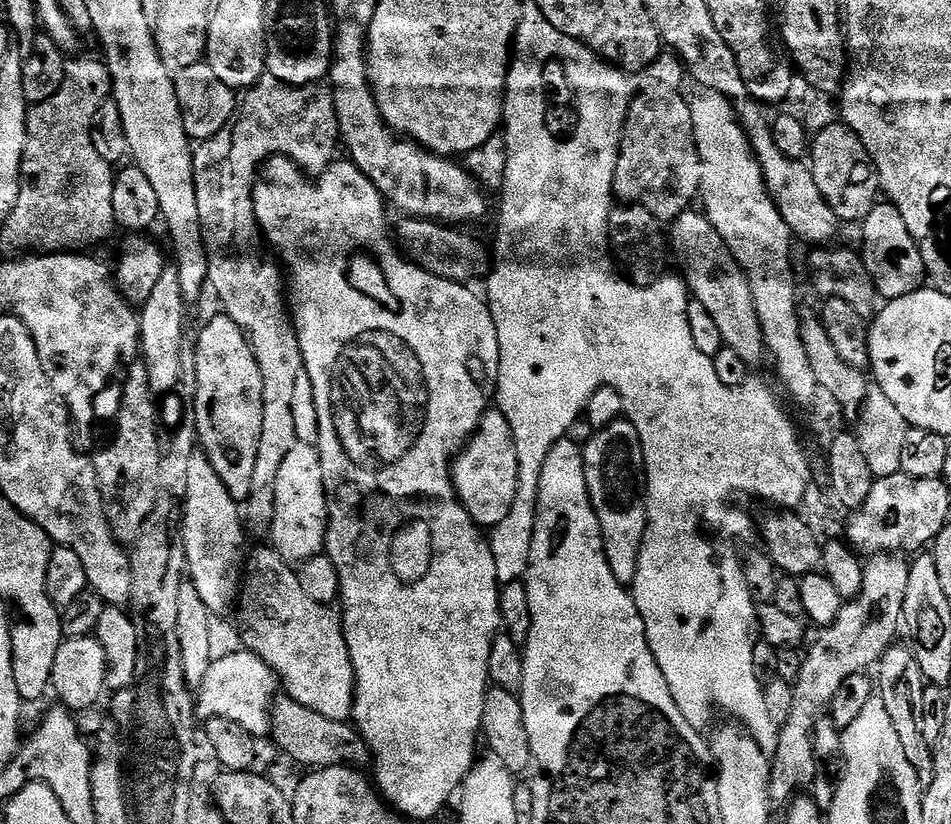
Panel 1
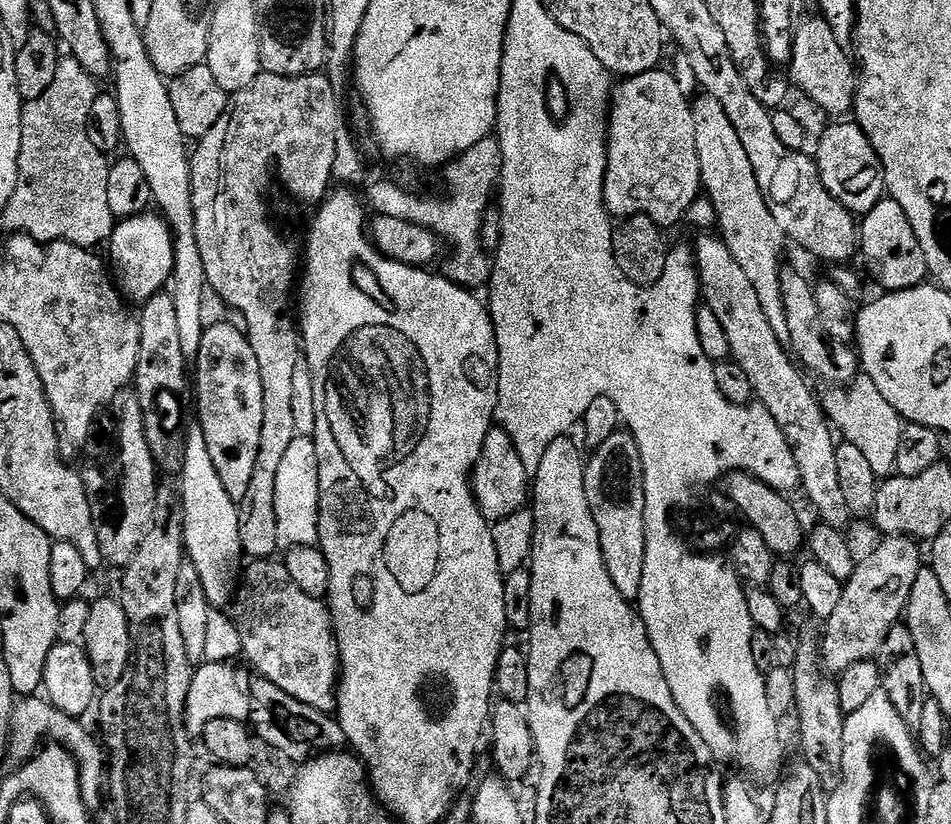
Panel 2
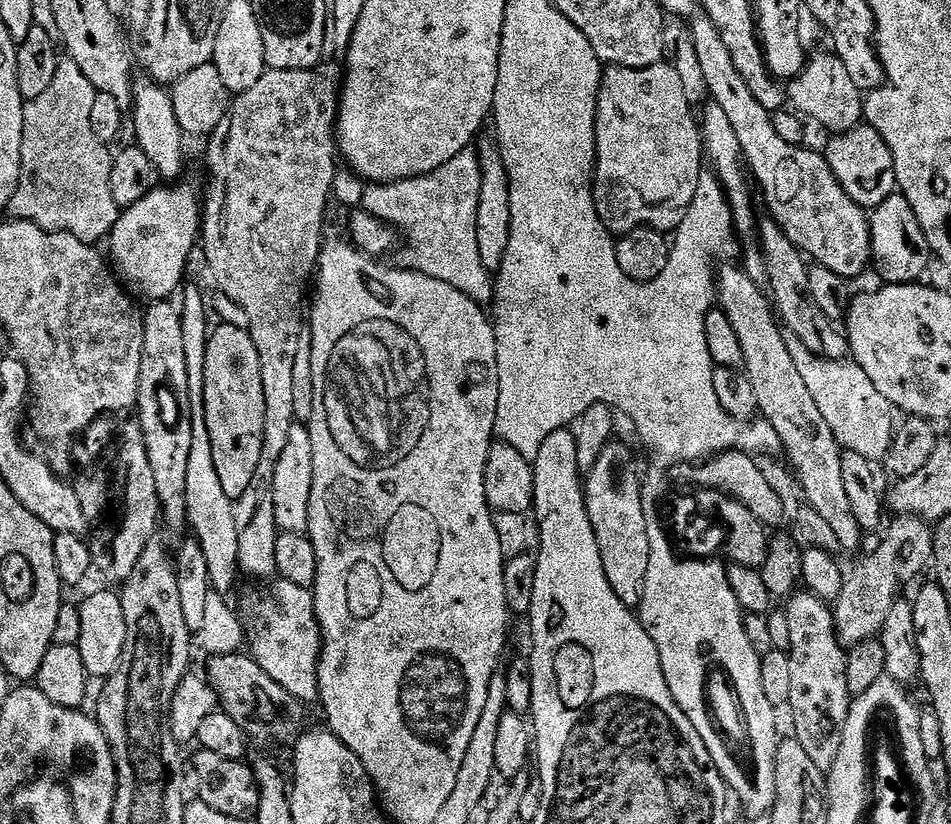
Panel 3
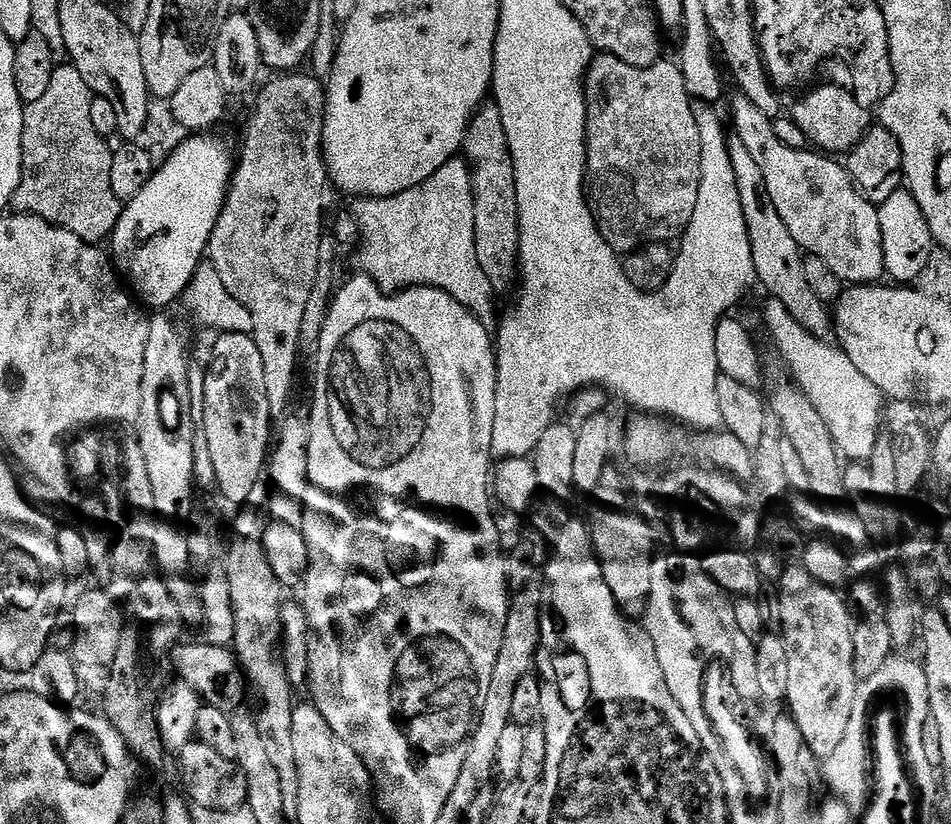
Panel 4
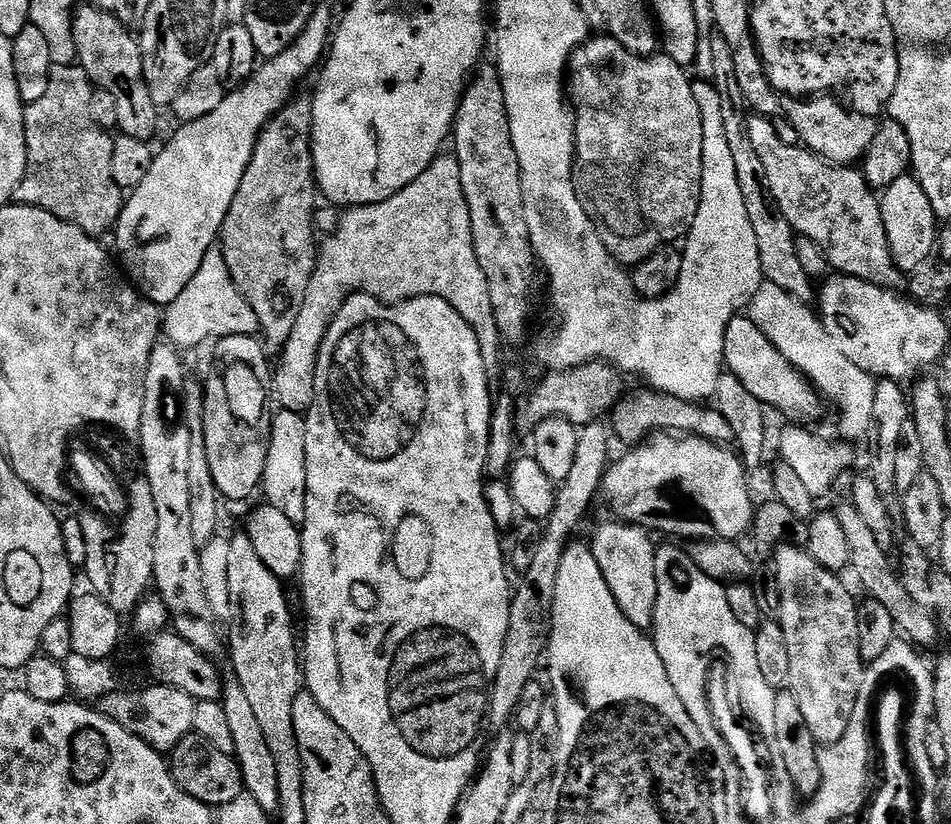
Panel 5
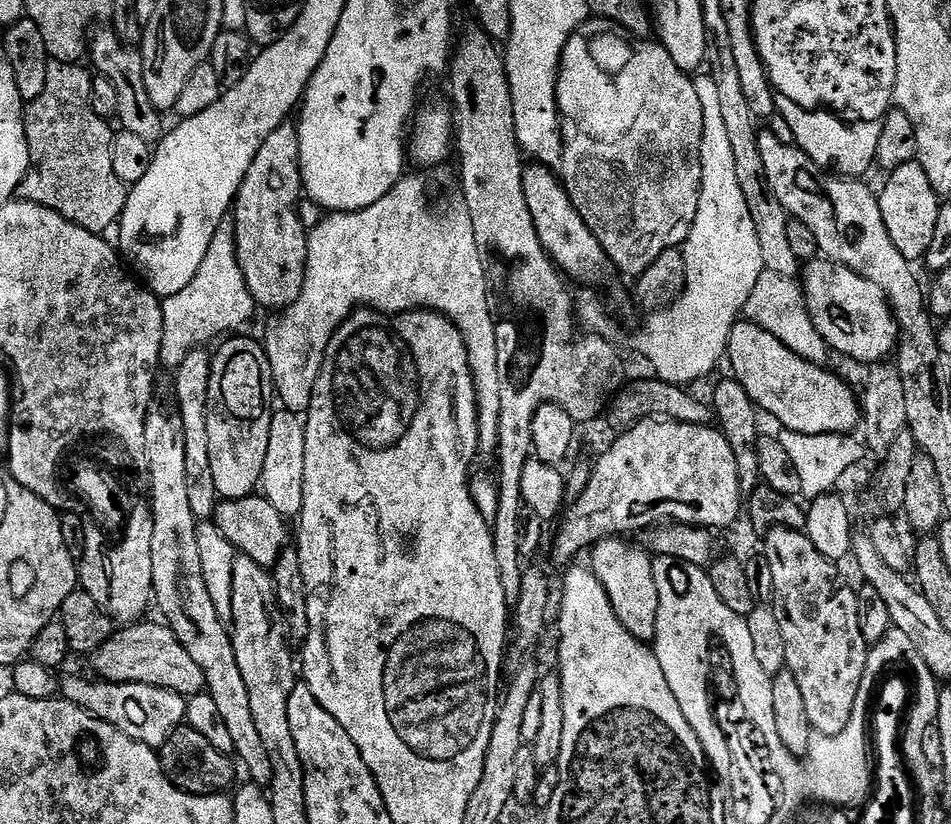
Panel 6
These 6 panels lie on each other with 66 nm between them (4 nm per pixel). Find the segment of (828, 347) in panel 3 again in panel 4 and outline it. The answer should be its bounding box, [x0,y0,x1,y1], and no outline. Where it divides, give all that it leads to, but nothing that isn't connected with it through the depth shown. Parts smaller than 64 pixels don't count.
[727,134,834,338]

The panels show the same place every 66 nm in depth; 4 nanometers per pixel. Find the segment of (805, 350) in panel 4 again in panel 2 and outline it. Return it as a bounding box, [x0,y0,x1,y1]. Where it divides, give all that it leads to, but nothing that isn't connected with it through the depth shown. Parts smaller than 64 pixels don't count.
[822,374,905,477]

